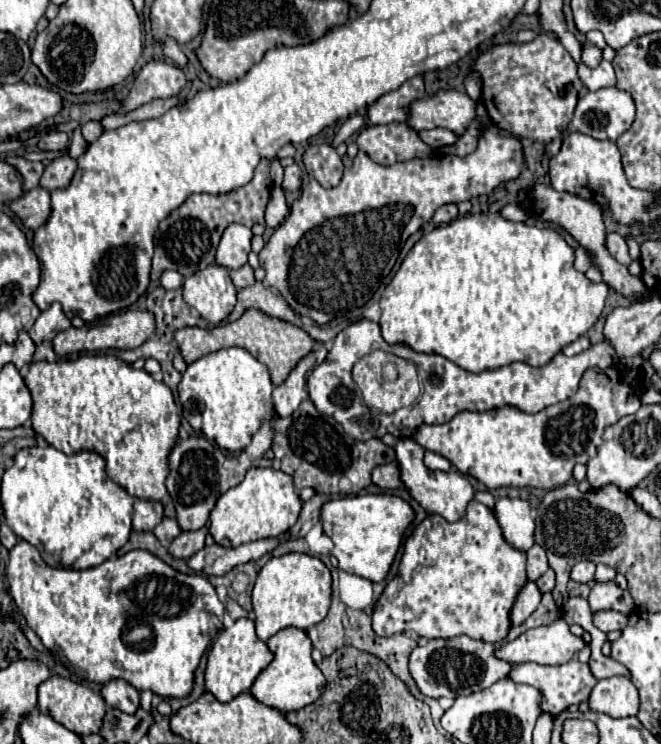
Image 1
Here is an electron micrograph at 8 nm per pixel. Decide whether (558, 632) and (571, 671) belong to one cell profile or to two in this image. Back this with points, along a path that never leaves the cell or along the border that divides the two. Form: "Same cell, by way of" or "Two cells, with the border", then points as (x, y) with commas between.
Two cells, with the border (513, 665), (535, 662), (541, 665), (557, 666), (577, 658)

